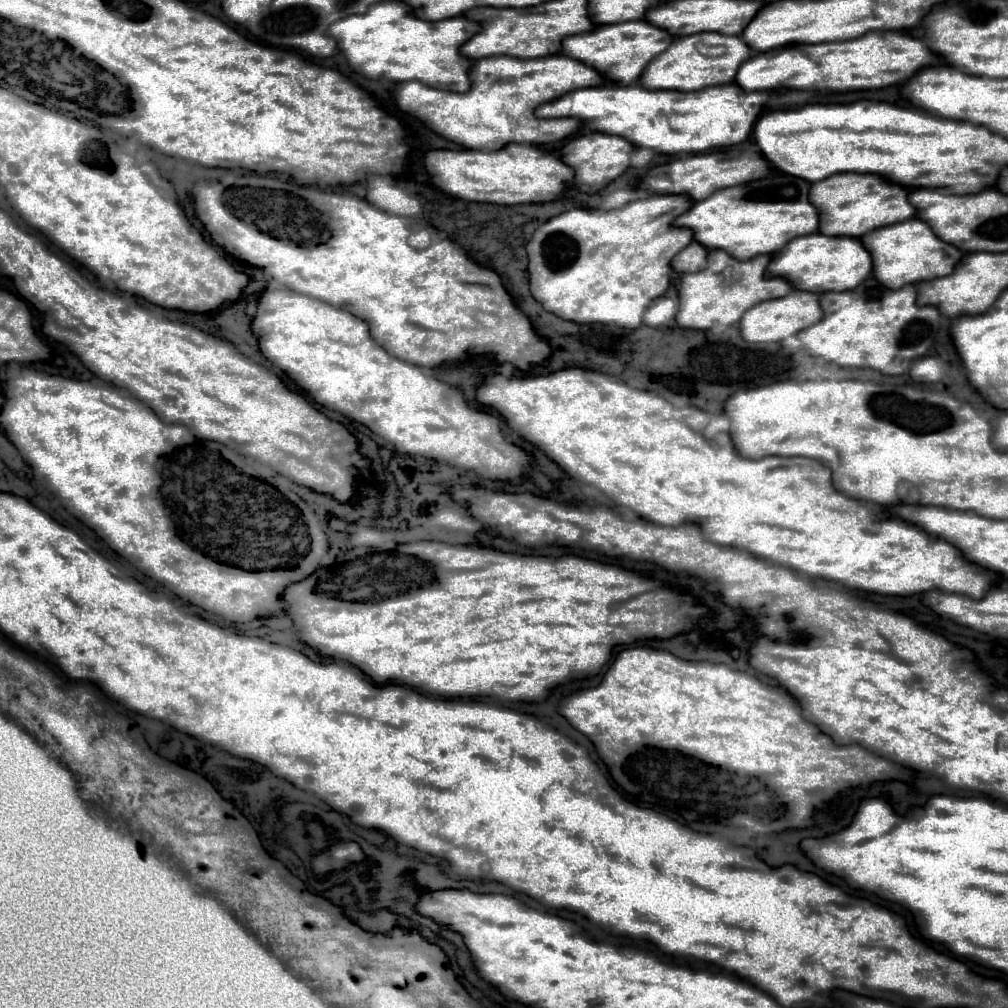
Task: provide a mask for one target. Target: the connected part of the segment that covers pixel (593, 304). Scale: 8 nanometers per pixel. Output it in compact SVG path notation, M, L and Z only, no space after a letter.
M652 195L628 203L616 211L574 207L558 217L542 223L526 245L530 291L546 311L576 323L614 323L626 329L636 329L652 299L660 297L670 287L672 257L692 243L688 229L676 229L672 221L692 207L686 195Z

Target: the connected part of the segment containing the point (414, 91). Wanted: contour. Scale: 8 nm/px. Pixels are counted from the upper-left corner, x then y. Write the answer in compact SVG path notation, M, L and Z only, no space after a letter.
M506 55L486 57L470 69L472 89L468 93L434 89L420 81L400 83L394 91L396 103L402 111L416 115L438 135L464 145L468 149L504 149L508 143L556 143L562 141L582 127L578 119L538 119L534 109L544 101L556 101L564 93L598 87L604 81L596 69L588 69L582 61L566 55L550 55L540 59L514 59Z

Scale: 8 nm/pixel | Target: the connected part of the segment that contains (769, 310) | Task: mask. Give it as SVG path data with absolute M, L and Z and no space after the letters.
M794 289L786 297L762 301L762 303L754 305L752 309L748 309L744 313L744 317L740 319L740 333L750 343L772 343L772 341L782 341L784 337L794 335L822 319L824 319L824 313L822 313L818 295L816 293L800 293L798 289Z

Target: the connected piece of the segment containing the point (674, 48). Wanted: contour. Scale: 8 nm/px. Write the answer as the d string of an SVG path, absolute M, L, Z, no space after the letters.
M698 33L692 37L676 37L674 43L648 63L640 77L640 85L646 89L674 89L674 91L698 91L710 85L724 85L736 79L736 69L748 57L752 49L744 45L740 37L728 37L722 33Z

